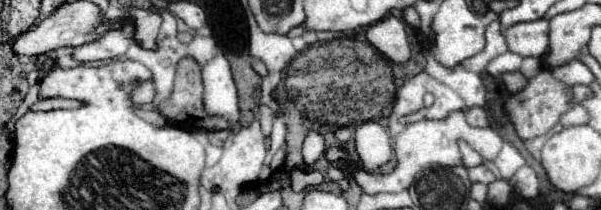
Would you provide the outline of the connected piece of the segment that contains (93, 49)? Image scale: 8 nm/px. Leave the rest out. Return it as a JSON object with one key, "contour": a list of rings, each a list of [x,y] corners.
{"contour":[[[122,28],[116,32],[106,32],[100,40],[72,48],[72,58],[76,62],[96,62],[96,60],[118,58],[128,50],[130,44],[134,44],[134,38],[130,38],[130,32],[124,32]]]}

